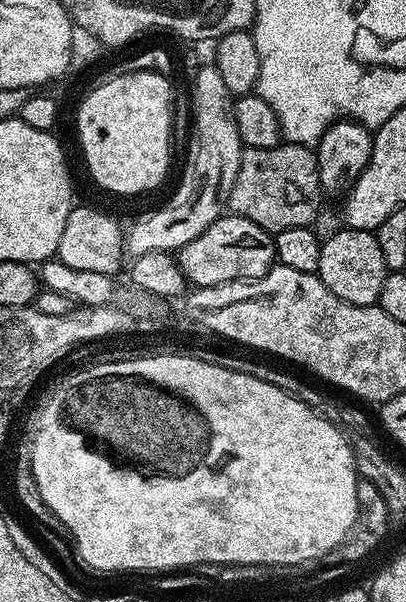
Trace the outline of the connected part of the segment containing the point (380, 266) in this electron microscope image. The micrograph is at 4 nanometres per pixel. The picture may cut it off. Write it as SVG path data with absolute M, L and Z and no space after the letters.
M339 228L332 238L322 239L321 264L317 271L319 279L341 300L354 306L374 306L381 296L381 284L389 273L385 256L377 244L374 233L369 230Z

